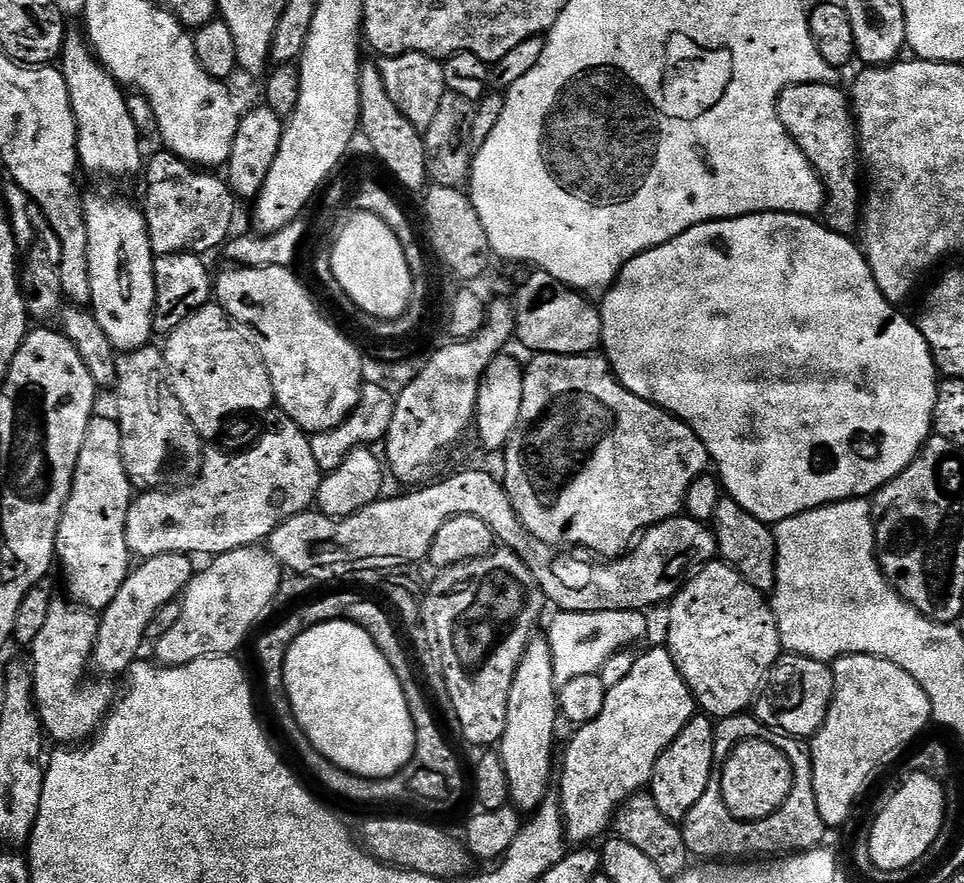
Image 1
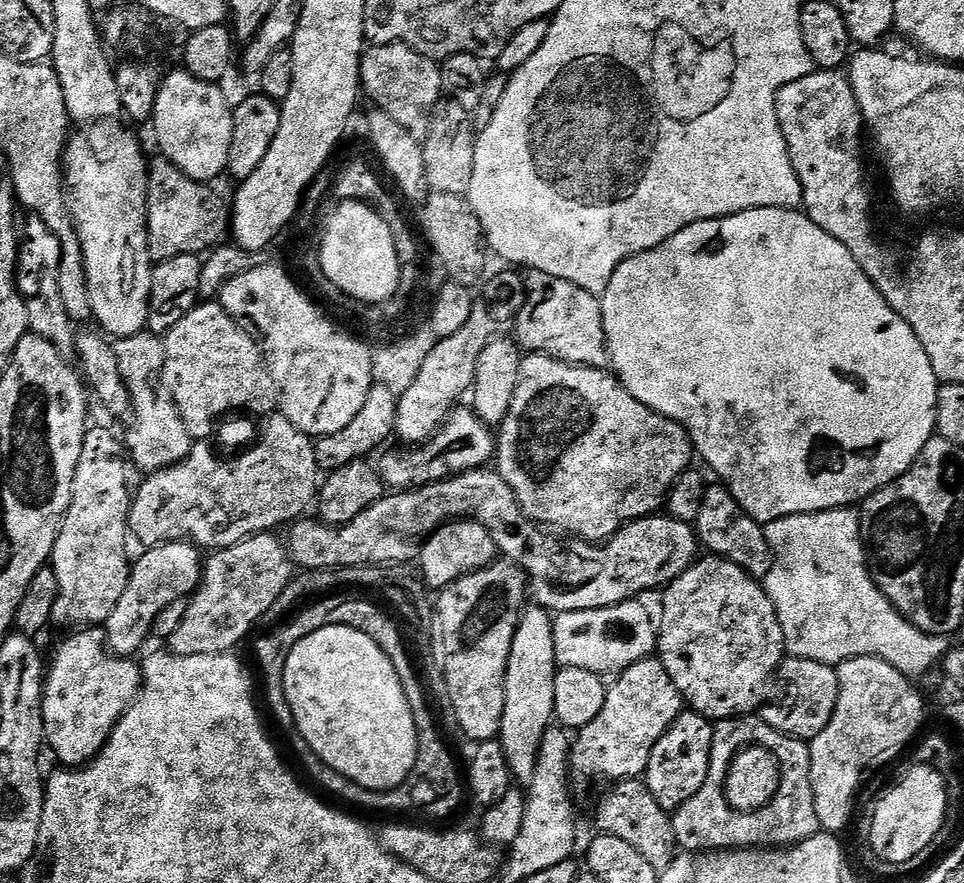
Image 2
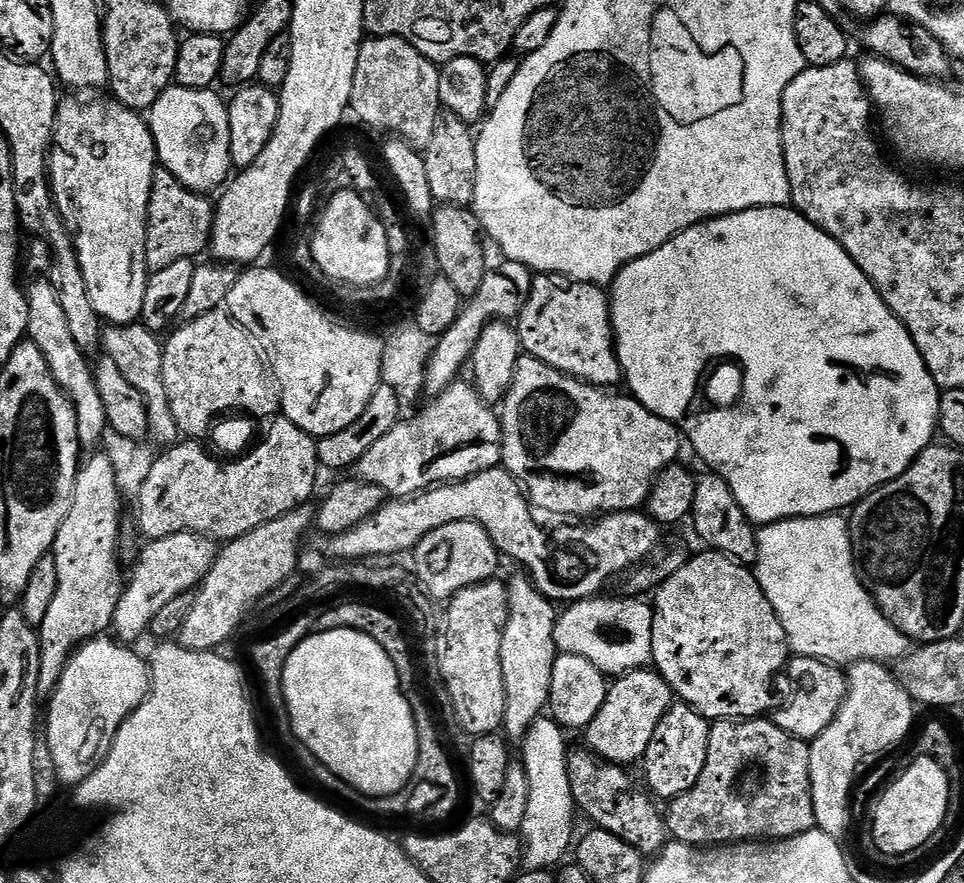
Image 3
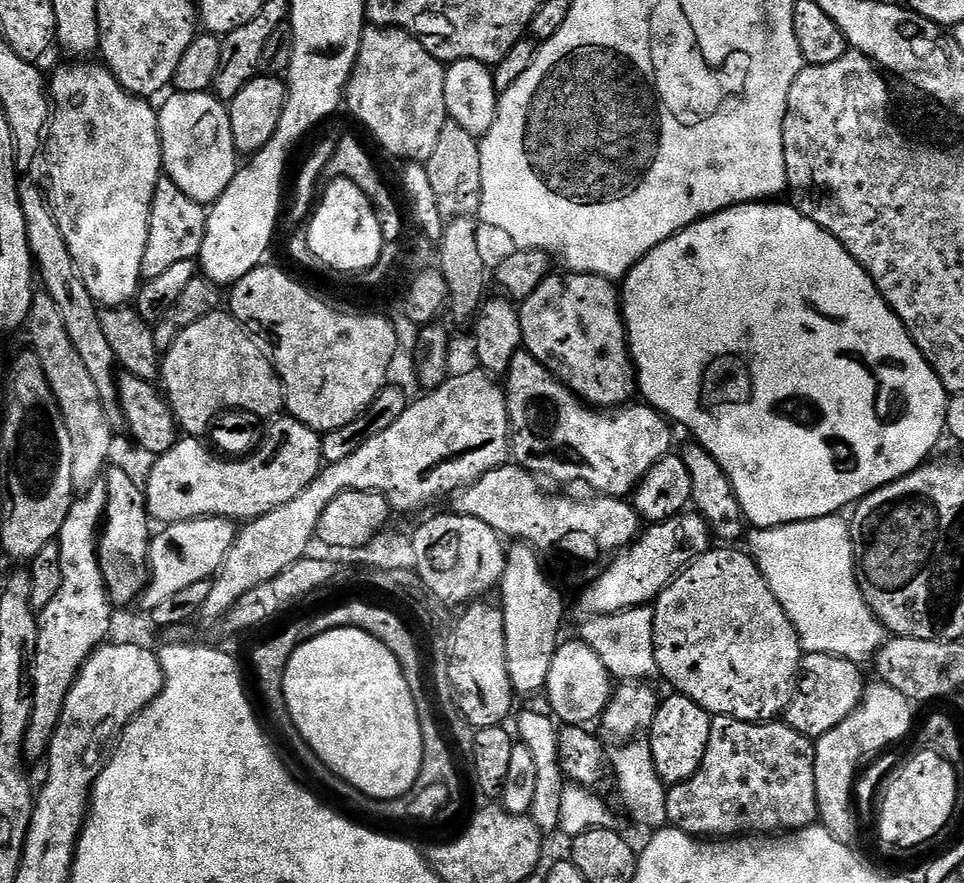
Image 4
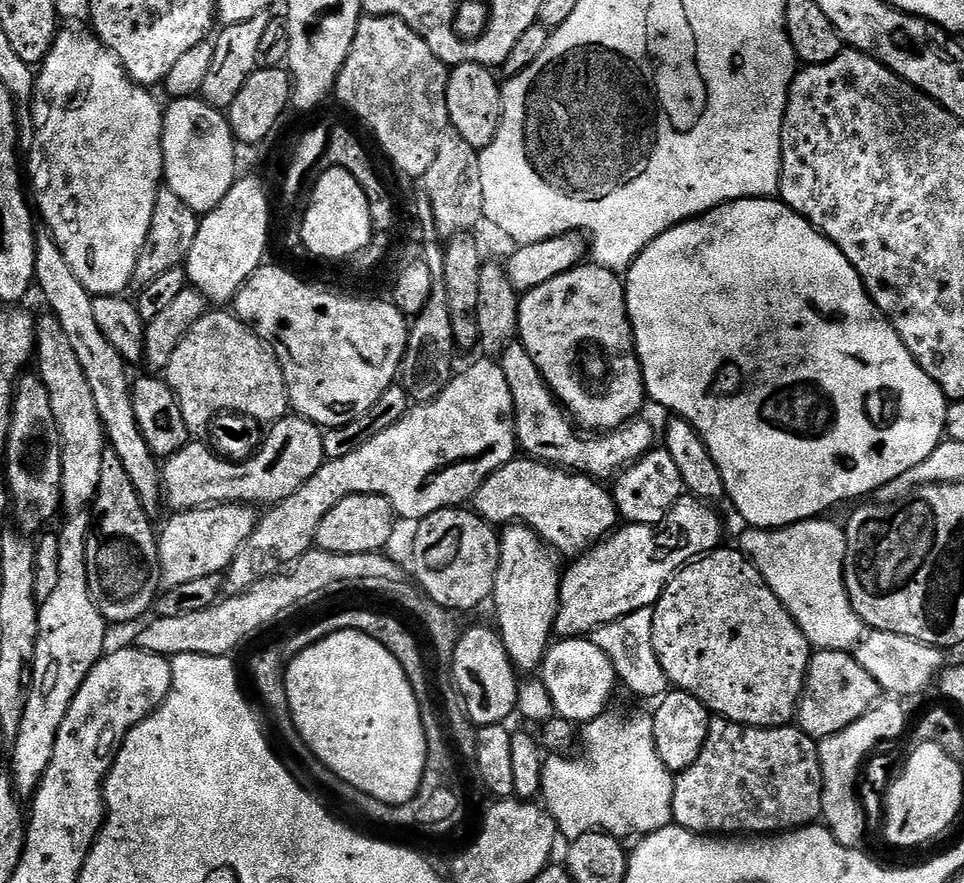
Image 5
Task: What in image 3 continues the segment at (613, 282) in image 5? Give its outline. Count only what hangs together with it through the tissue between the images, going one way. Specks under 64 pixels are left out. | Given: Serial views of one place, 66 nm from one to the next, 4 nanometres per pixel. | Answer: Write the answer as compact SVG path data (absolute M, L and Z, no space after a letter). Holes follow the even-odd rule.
M540 274L532 281L526 306L518 317L520 346L527 355L546 362L546 366L557 368L576 380L593 384L596 388L611 389L621 383L620 359L616 353L616 342L612 335L612 306L610 296L599 284L582 284L555 274Z

